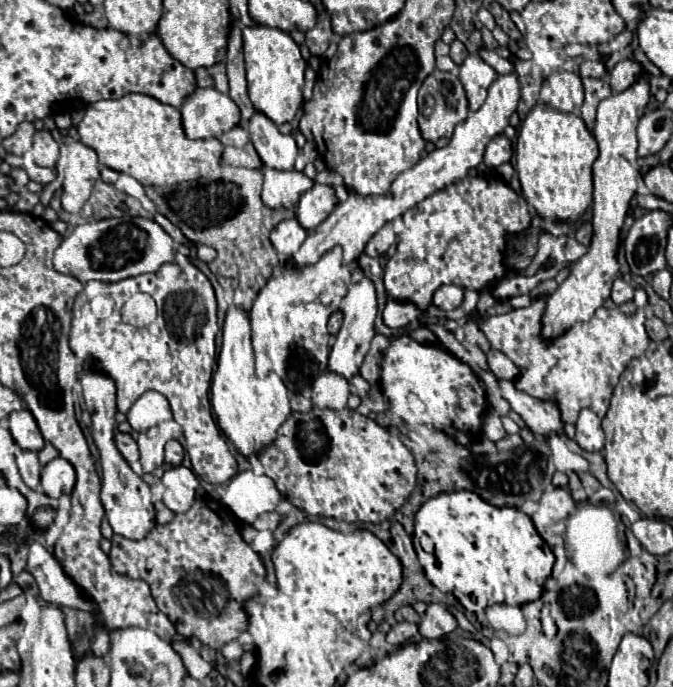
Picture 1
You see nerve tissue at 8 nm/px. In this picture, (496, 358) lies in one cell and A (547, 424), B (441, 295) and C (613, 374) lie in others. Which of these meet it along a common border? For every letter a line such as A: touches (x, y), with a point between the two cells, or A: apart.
A: touches (505, 379)
B: apart
C: touches (511, 362)

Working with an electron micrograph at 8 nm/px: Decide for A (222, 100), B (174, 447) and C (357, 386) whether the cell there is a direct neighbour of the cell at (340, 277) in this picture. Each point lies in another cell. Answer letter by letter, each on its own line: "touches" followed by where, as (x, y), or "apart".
A: apart
B: apart
C: apart

